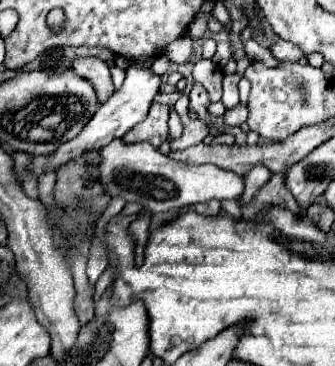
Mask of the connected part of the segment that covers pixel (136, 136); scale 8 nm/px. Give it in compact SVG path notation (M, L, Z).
M153 103L149 109L149 115L145 121L141 121L137 127L133 127L123 141L125 143L141 143L147 141L153 147L159 147L169 139L169 107L161 103Z

